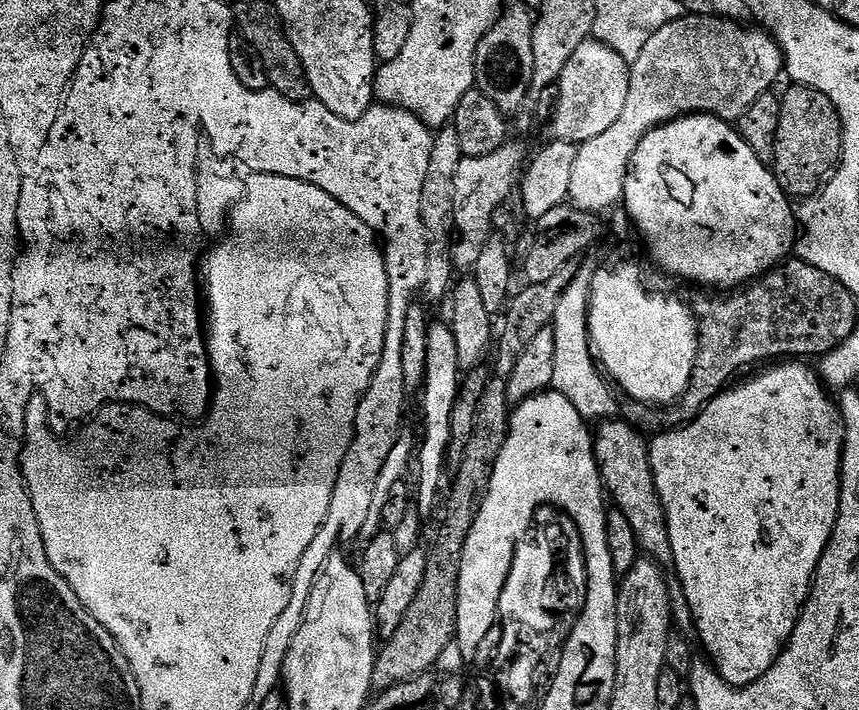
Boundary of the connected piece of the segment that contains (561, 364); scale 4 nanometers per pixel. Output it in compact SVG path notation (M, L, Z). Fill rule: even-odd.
M581 267L574 279L566 286L562 296L558 298L558 306L554 310L550 325L554 334L551 387L566 398L570 398L570 402L574 402L580 416L590 420L592 418L596 420L595 422L603 422L617 415L618 400L617 397L612 397L612 392L608 389L609 381L602 375L594 359L592 340L588 333L588 305L591 302L593 275L593 269Z

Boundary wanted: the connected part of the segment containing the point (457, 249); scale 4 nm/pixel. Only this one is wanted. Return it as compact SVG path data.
M505 142L500 148L494 150L490 154L482 154L481 156L464 156L457 168L457 173L454 174L453 210L450 217L450 224L454 229L454 232L456 230L457 234L460 235L461 240L461 244L459 245L457 243L452 250L453 262L457 269L475 269L476 263L478 262L480 248L484 245L484 241L492 228L492 215L494 214L494 210L505 203L504 199L507 198L508 191L510 191L511 188L513 191L514 181L517 179L518 173L522 168L522 160L520 164L519 146L512 143L513 142Z

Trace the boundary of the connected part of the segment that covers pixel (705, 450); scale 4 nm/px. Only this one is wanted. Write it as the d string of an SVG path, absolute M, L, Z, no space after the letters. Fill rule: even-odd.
M780 362L775 366L765 367L768 368L765 372L760 372L741 384L733 383L725 388L683 426L661 431L650 440L648 457L652 463L654 482L668 523L672 551L671 567L676 568L675 579L680 581L686 594L686 602L692 611L694 632L695 635L700 635L700 640L708 651L707 659L714 671L724 679L724 683L732 688L744 688L747 684L762 678L762 674L770 670L770 666L779 658L784 645L792 637L796 619L800 616L804 601L808 599L808 589L812 587L816 566L830 542L832 530L836 525L836 514L840 509L842 421L837 405L828 401L829 393L819 375L813 369L811 372L804 364L807 363Z

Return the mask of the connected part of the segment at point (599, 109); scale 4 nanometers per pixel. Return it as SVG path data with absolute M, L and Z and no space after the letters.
M595 38L584 40L574 54L570 54L570 60L560 74L556 106L550 121L551 135L555 139L565 140L567 144L579 146L614 126L622 106L626 104L629 71L629 61L610 50L610 46Z

